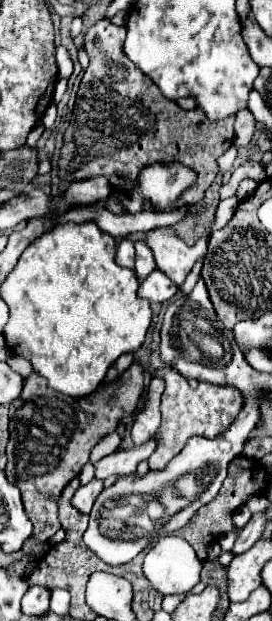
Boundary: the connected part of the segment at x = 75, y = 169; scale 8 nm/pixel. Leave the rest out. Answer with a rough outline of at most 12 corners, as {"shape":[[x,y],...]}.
{"shape":[[126,28],[84,32],[90,66],[58,176],[114,192],[146,164],[198,174],[232,146],[234,116],[180,110],[124,56]]}

